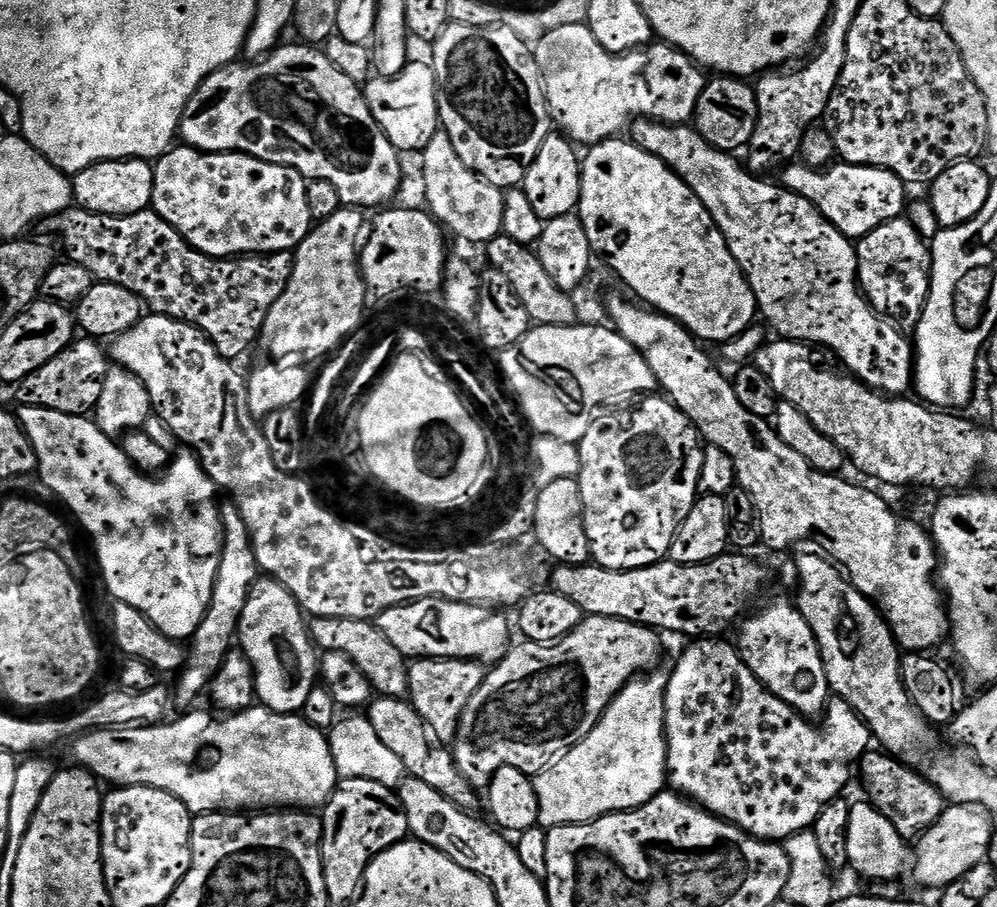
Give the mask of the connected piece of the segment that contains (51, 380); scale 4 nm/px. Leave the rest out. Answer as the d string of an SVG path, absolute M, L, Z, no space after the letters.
M80 338L63 348L46 366L38 366L34 374L26 374L15 385L17 405L25 408L45 408L58 410L58 414L88 416L95 413L98 397L102 395L102 386L110 367L110 356L99 339Z

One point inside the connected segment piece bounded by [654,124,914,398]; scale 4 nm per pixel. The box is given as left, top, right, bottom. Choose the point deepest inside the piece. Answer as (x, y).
(802, 269)

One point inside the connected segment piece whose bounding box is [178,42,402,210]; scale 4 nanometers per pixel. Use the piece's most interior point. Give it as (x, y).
(293, 107)

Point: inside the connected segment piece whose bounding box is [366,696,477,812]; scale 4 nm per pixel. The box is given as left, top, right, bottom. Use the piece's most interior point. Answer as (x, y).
(398, 725)

